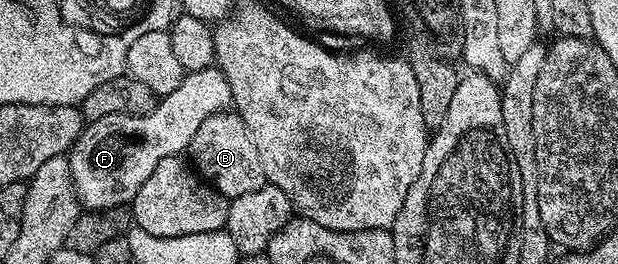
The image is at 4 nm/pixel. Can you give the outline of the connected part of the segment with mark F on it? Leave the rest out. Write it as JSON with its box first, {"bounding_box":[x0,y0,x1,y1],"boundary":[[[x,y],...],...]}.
{"bounding_box":[67,66,231,209],"boundary":[[[212,66],[187,72],[181,86],[173,90],[173,94],[162,97],[156,103],[155,111],[149,114],[134,116],[133,114],[105,114],[105,118],[90,121],[84,127],[82,134],[75,139],[67,161],[71,167],[71,177],[75,192],[79,196],[79,203],[84,209],[112,208],[113,206],[127,206],[132,203],[146,179],[153,174],[157,164],[163,158],[169,158],[173,153],[183,154],[191,147],[193,134],[197,134],[201,122],[209,118],[214,112],[222,112],[231,104],[231,87],[223,77],[218,67]]]}

